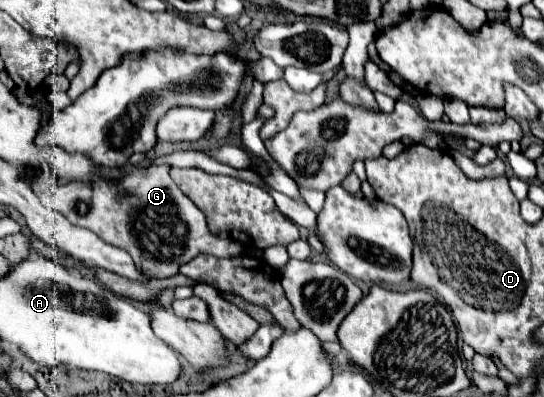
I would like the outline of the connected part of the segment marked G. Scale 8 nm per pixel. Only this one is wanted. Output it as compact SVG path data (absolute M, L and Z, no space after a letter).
M163 163L127 173L119 185L131 191L131 197L123 201L117 199L117 187L101 181L93 187L83 183L53 183L51 193L41 191L38 197L43 205L63 213L73 225L85 227L99 235L105 243L125 249L147 277L173 277L183 263L200 253L218 258L240 255L243 251L240 243L211 235L203 211L197 209L191 199L183 197L181 189L169 177L169 169L171 167Z

